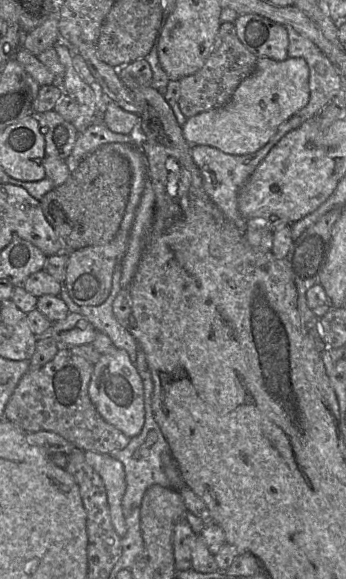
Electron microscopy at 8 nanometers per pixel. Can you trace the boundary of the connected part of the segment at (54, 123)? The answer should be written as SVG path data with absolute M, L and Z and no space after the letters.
M55 110L36 115L36 118L45 137L46 155L65 161L70 156L78 136L74 124L65 120Z

